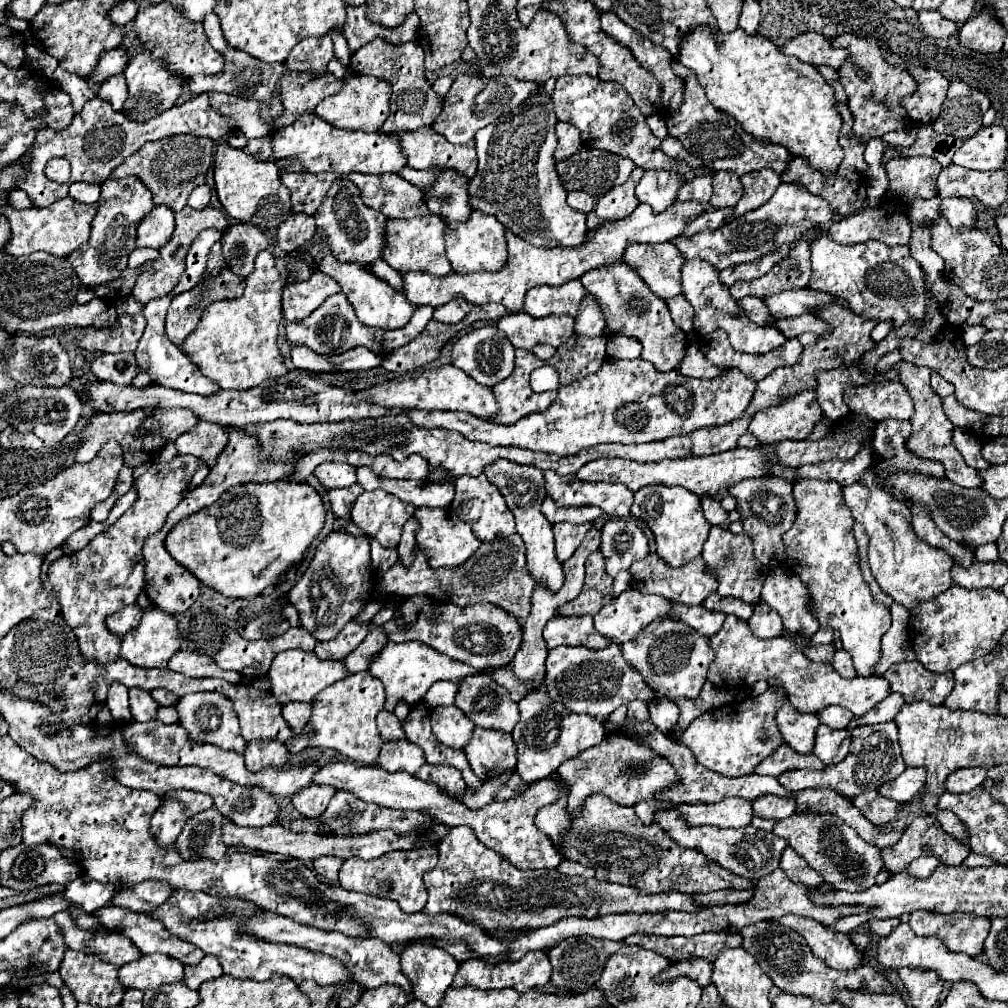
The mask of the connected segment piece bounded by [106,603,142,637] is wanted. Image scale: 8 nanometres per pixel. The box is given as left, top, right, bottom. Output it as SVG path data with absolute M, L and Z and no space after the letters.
M132 603L132 605L120 609L118 613L110 615L110 617L106 619L106 625L108 625L108 629L110 629L112 633L116 633L116 635L122 637L122 635L128 633L132 627L136 627L136 623L140 623L140 615L142 615L142 609L136 607L136 603Z

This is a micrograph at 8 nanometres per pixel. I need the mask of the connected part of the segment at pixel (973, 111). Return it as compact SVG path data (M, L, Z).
M952 81L944 99L942 111L932 123L936 133L968 139L982 125L982 115L990 107L990 101L978 89L968 87L962 81Z

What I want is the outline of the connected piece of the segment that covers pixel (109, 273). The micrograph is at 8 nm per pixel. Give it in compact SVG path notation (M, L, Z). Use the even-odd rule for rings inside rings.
M140 179L104 181L100 187L100 205L96 219L92 221L92 235L80 251L74 251L68 257L82 287L98 287L120 277L128 267L128 255L136 249L136 227L154 209L152 193L140 183Z

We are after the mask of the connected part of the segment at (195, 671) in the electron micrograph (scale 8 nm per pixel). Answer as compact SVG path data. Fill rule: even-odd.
M178 651L176 655L172 655L168 667L186 677L222 677L230 683L240 683L242 679L240 673L224 671L208 655L200 655L194 651Z

